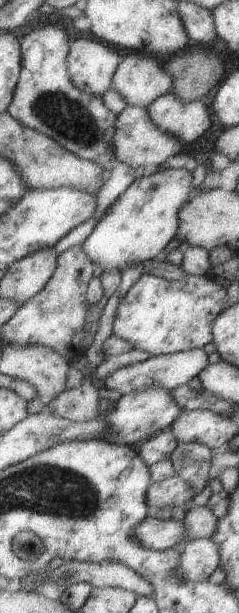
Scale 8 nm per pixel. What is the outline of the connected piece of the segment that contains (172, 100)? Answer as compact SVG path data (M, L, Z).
M170 92L159 96L146 110L150 120L159 126L160 130L172 134L185 145L198 140L212 126L210 112L202 98L182 102L176 94Z

